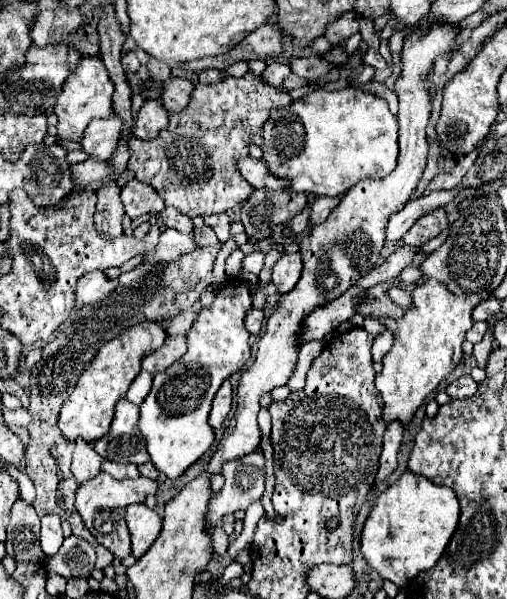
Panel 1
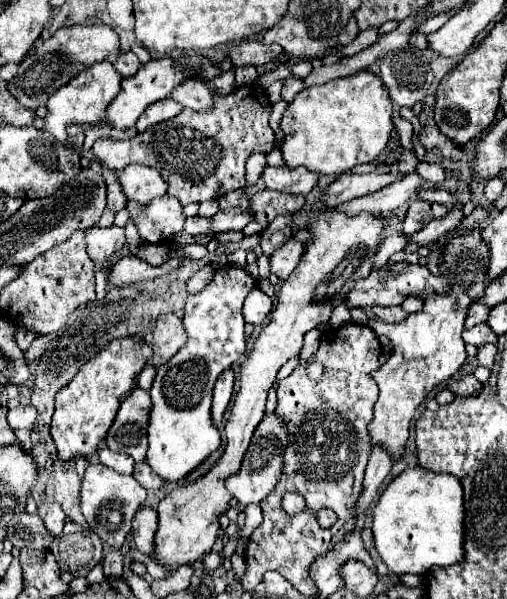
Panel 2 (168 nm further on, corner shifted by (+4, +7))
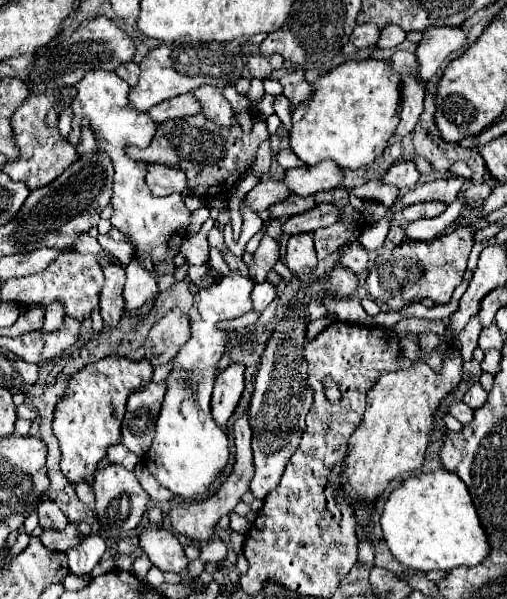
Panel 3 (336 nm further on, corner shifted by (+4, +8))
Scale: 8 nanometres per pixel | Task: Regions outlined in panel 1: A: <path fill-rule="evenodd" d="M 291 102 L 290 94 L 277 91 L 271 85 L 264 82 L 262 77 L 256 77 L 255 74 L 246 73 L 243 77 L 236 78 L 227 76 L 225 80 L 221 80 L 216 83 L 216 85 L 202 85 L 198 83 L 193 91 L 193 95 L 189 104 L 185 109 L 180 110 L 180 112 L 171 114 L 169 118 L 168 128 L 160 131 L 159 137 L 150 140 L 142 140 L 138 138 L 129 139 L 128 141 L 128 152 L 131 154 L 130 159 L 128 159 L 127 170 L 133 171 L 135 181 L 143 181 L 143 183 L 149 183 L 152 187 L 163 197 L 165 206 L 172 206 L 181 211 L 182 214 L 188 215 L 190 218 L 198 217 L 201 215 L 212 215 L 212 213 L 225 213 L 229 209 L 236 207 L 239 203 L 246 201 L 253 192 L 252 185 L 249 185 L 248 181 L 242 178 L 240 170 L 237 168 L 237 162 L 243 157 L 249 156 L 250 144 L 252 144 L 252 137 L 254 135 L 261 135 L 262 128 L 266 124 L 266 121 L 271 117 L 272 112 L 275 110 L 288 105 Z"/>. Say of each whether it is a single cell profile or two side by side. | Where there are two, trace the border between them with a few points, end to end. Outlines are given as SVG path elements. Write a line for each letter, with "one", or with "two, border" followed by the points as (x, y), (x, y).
A: one

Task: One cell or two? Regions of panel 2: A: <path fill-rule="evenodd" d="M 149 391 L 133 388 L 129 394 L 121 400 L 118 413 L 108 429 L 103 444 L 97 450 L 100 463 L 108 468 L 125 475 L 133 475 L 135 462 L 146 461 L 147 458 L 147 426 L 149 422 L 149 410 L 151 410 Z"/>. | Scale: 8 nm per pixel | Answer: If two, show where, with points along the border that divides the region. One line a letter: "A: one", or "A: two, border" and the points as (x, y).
A: two, border (103, 444), (113, 451), (126, 453), (135, 461)

